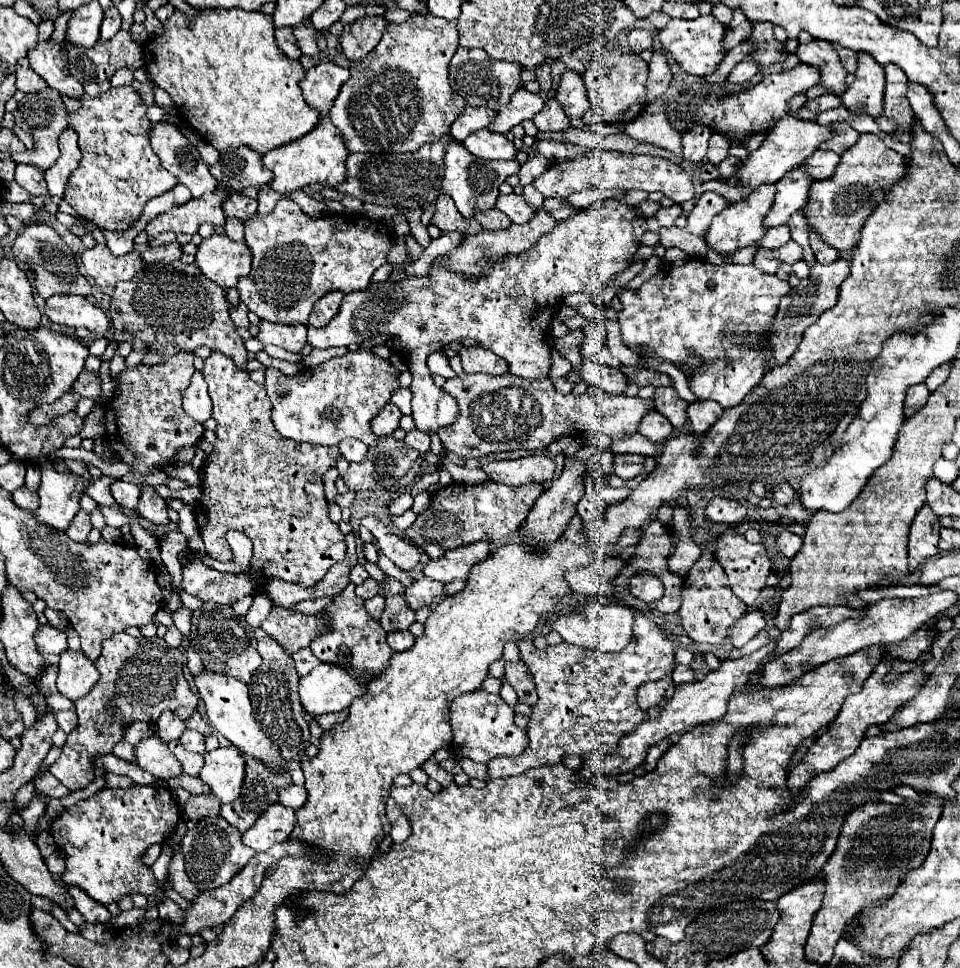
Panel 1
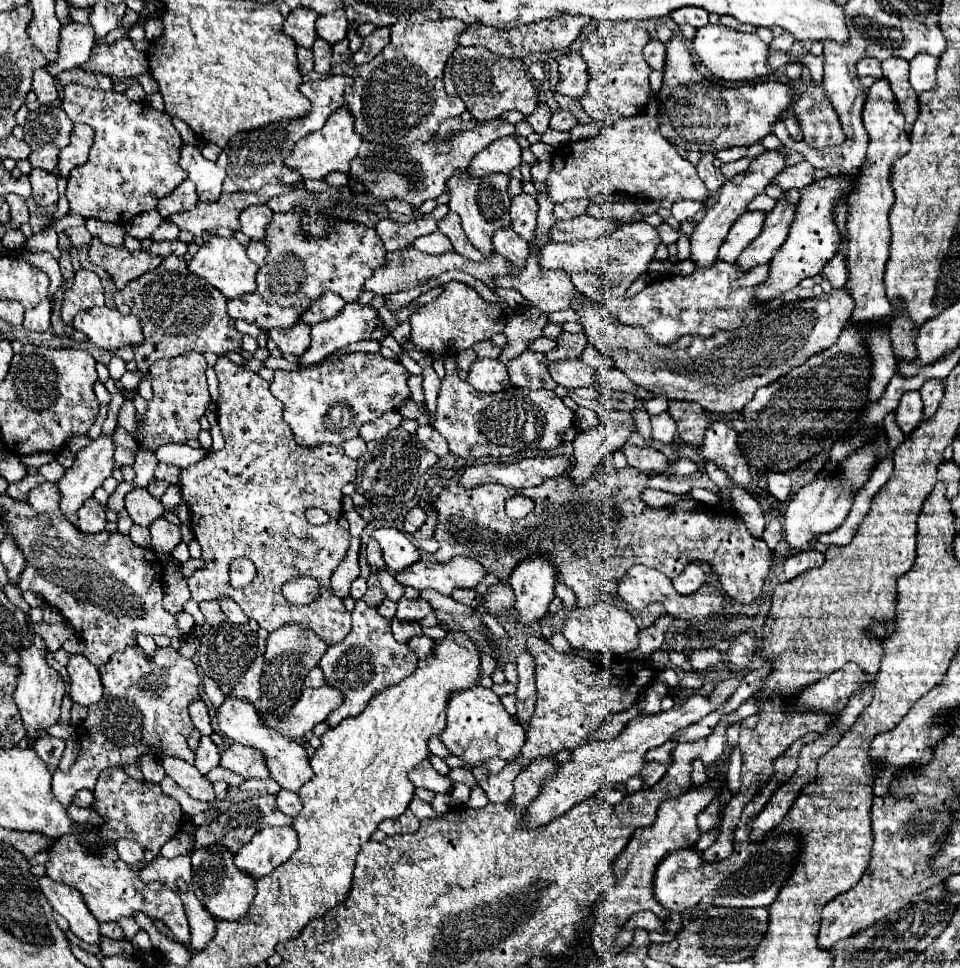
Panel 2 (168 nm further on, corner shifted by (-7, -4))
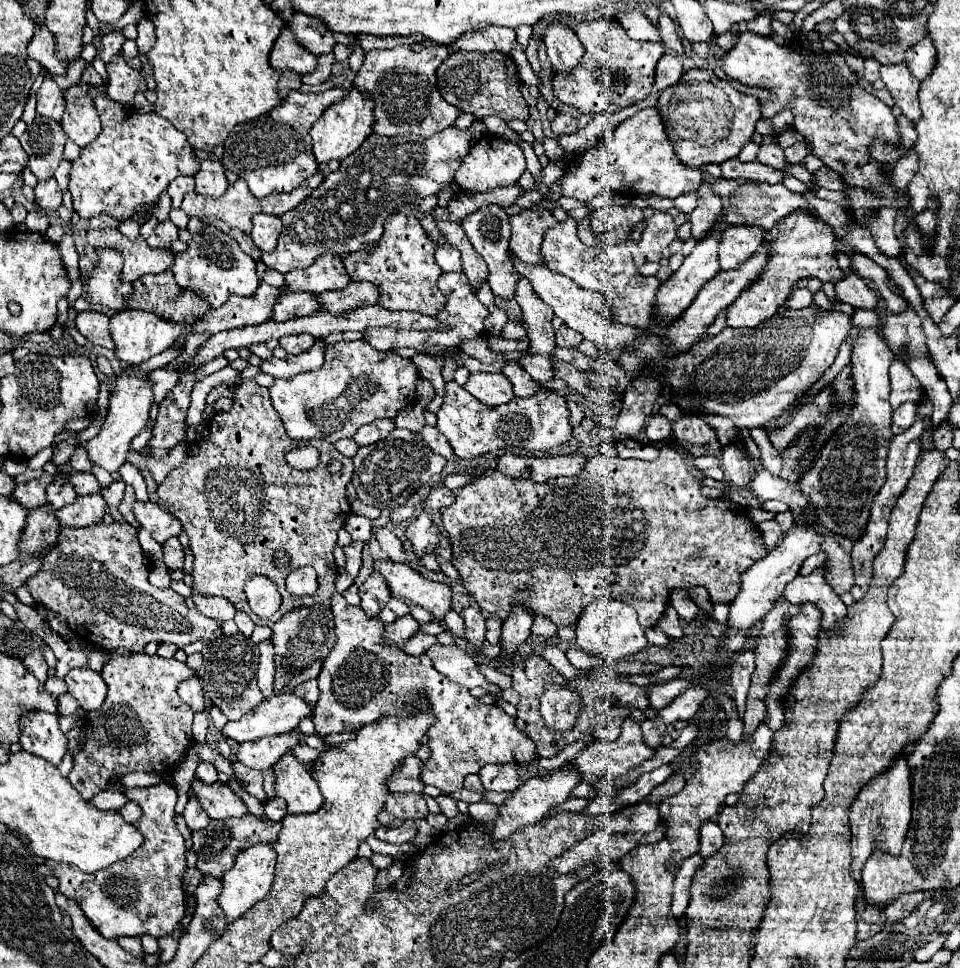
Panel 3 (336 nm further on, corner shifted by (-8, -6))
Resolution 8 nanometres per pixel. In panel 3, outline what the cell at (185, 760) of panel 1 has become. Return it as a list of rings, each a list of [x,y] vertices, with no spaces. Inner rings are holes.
[[[145,652],[131,654],[131,656],[115,656],[101,672],[109,692],[99,710],[93,710],[85,718],[87,728],[87,742],[79,754],[73,756],[73,770],[69,774],[69,782],[77,788],[77,792],[91,800],[101,790],[107,790],[111,784],[111,776],[123,776],[127,772],[155,772],[163,774],[169,772],[193,744],[191,736],[191,722],[193,710],[179,698],[177,684],[191,678],[195,672],[175,658],[159,658],[147,656]]]

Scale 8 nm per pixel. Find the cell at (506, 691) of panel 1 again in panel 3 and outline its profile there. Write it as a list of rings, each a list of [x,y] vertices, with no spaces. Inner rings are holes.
[[[450,611],[444,618],[444,623],[457,637],[465,640],[465,628],[463,618],[455,611]]]

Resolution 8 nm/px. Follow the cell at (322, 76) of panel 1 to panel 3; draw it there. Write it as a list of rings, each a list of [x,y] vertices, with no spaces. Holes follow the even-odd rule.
[[[331,88],[319,94],[305,94],[305,92],[289,92],[287,98],[275,106],[271,112],[239,124],[229,138],[225,140],[225,154],[223,164],[239,178],[245,178],[249,190],[257,198],[265,198],[271,192],[291,192],[303,184],[305,178],[317,172],[313,144],[309,136],[309,128],[321,114],[337,100],[347,94],[343,88]]]

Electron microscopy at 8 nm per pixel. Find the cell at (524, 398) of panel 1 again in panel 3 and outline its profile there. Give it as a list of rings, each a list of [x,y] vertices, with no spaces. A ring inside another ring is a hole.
[[[455,380],[447,382],[443,406],[437,412],[437,430],[449,440],[459,458],[475,458],[489,450],[517,446],[527,450],[549,450],[571,440],[567,400],[555,392],[539,392],[529,398],[513,398],[499,408],[487,408],[479,404],[463,386]]]

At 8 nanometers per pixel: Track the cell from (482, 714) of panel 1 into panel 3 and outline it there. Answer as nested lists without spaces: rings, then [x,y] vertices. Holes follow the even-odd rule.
[[[335,592],[331,600],[331,612],[337,640],[317,676],[321,696],[311,716],[317,736],[355,732],[383,716],[409,716],[417,712],[413,706],[415,700],[429,700],[435,724],[427,730],[431,756],[423,762],[423,772],[419,776],[423,784],[435,786],[443,794],[451,794],[463,788],[467,774],[479,774],[485,764],[525,764],[537,758],[531,740],[515,728],[515,718],[501,706],[485,706],[473,698],[465,686],[439,676],[425,654],[407,656],[393,644],[385,646],[383,622],[379,618],[369,618],[359,606],[349,606],[339,592]]]

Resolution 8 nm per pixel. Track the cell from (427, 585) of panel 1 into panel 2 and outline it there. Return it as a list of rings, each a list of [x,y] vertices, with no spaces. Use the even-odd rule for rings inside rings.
[[[400,598],[398,600],[398,610],[396,616],[402,620],[422,620],[426,614],[432,612],[432,606],[428,600],[424,598],[416,598],[416,600],[408,600],[408,598]]]

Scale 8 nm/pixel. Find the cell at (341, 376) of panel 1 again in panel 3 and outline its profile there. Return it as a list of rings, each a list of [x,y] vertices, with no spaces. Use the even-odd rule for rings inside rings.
[[[365,340],[357,342],[335,342],[325,352],[325,362],[319,370],[297,374],[289,380],[275,380],[269,388],[273,408],[277,410],[279,418],[287,434],[293,440],[309,440],[321,438],[327,442],[337,442],[341,438],[353,438],[357,428],[371,424],[379,418],[395,418],[395,414],[415,402],[415,384],[419,380],[419,372],[411,358],[403,358],[395,352],[379,352],[371,348]]]

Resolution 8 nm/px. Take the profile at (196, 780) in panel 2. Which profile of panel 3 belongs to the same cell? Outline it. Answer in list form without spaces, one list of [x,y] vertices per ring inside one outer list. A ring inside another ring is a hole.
[[[193,780],[193,794],[199,798],[203,810],[215,820],[241,818],[249,814],[245,802],[227,786],[227,784],[203,784],[201,780]]]

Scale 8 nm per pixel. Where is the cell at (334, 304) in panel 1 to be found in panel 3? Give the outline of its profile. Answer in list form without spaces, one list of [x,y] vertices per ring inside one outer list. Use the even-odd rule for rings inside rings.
[[[283,292],[277,298],[275,306],[273,306],[271,320],[273,322],[285,322],[285,320],[293,320],[293,316],[301,318],[301,316],[309,316],[317,310],[319,310],[319,304],[317,304],[315,294],[309,294],[309,292]]]

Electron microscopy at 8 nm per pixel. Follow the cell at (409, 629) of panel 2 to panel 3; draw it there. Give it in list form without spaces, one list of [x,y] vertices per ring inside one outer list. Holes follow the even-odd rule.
[[[419,630],[407,644],[401,646],[401,650],[403,650],[405,654],[419,656],[419,654],[423,654],[423,652],[425,652],[429,646],[433,646],[433,644],[437,644],[437,638],[435,638],[435,636],[429,636],[429,634],[423,634],[423,632]]]

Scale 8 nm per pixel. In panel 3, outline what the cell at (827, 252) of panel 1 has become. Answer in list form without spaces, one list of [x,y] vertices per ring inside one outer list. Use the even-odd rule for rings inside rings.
[[[842,255],[837,257],[840,268],[845,272],[845,280],[839,280],[839,284],[835,284],[837,296],[841,302],[847,302],[855,308],[863,308],[863,310],[875,310],[881,302],[881,298],[877,296],[875,290],[871,290],[859,275],[855,274],[851,269],[851,260]]]

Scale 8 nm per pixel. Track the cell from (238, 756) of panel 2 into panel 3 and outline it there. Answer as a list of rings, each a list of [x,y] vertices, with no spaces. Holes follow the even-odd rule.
[[[291,730],[287,734],[259,738],[257,742],[243,742],[237,750],[237,760],[253,770],[271,768],[287,750],[299,744],[299,730]]]

